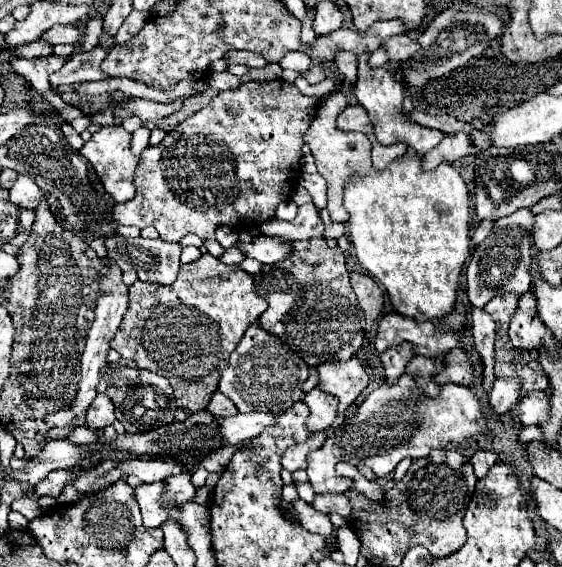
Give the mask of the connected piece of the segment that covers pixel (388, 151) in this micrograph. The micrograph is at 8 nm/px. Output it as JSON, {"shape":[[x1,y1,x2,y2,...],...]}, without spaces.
{"shape":[[377,142,372,143,372,166,377,172,381,172,383,168,387,168,387,164,395,160,395,158,401,158,405,152,407,152,407,146,405,146,405,144,381,146,381,144,377,144]]}

